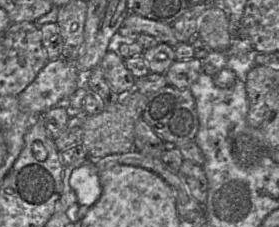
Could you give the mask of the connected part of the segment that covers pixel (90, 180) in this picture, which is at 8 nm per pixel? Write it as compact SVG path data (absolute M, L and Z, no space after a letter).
M88 157L84 164L75 168L71 173L70 184L77 196L78 203L89 208L99 199L102 187L95 161Z

